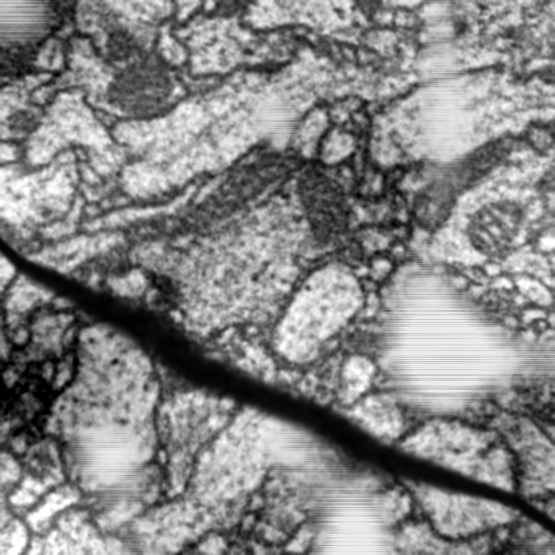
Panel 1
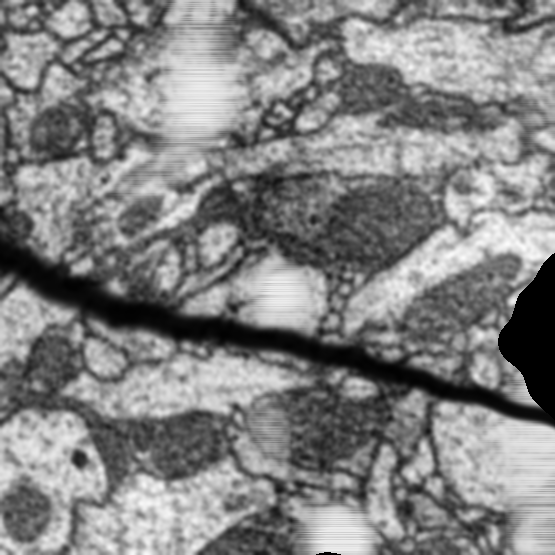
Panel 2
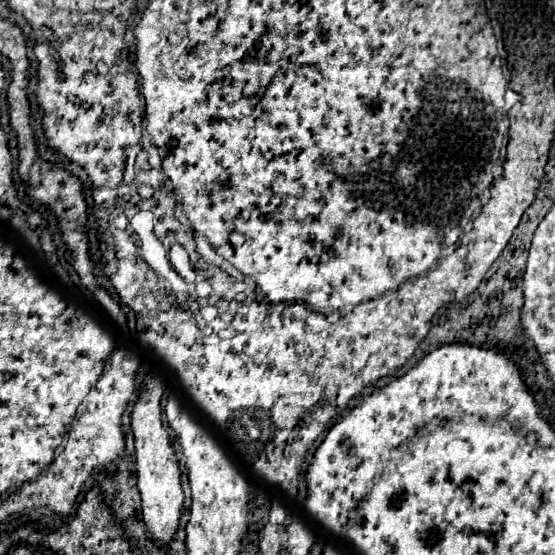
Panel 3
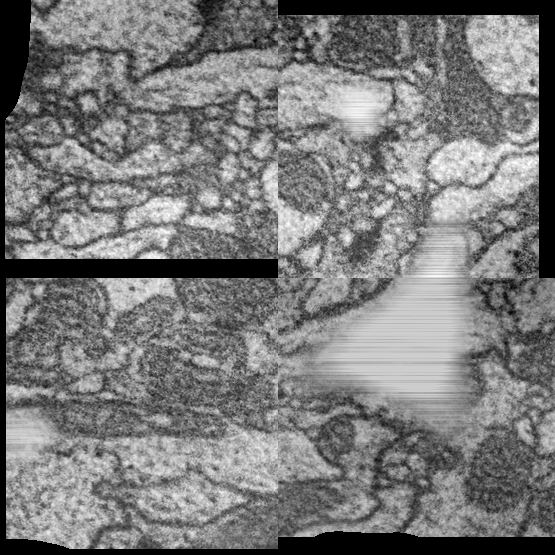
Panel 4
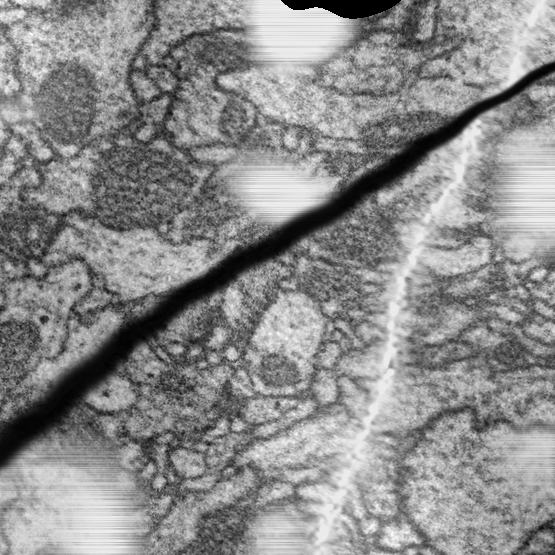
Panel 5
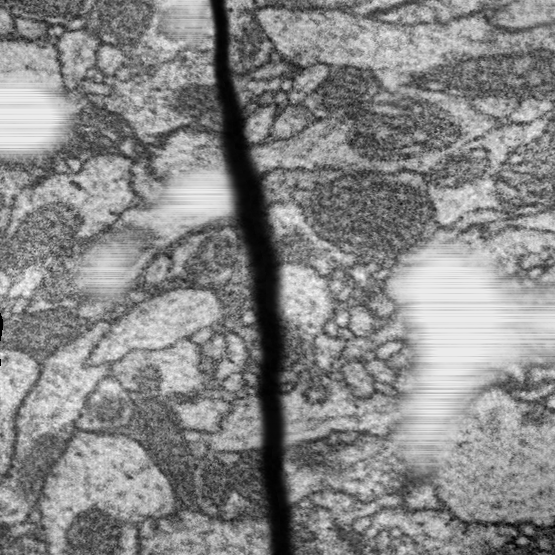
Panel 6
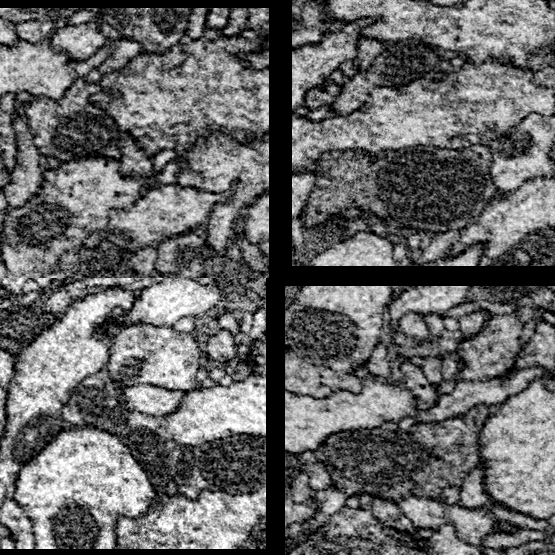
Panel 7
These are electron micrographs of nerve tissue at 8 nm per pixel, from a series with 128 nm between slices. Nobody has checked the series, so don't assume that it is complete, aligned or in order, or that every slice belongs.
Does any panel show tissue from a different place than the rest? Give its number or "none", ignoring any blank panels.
3

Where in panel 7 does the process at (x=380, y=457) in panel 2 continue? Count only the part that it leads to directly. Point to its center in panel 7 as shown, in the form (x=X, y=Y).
(x=444, y=544)

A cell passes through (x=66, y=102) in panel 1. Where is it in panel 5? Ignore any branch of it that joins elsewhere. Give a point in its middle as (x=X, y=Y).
(x=138, y=264)

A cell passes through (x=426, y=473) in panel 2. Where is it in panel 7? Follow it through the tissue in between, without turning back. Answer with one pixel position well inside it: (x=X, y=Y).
(x=472, y=492)

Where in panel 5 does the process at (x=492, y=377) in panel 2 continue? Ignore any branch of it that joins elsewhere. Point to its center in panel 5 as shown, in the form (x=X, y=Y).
(x=502, y=352)

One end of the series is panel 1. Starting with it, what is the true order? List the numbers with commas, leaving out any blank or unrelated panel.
1, 5, 4, 6, 7, 2

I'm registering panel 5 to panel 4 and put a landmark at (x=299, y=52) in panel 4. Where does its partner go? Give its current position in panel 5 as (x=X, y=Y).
(x=295, y=497)

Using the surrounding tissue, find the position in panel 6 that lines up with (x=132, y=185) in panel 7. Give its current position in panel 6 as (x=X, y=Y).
(x=162, y=182)

